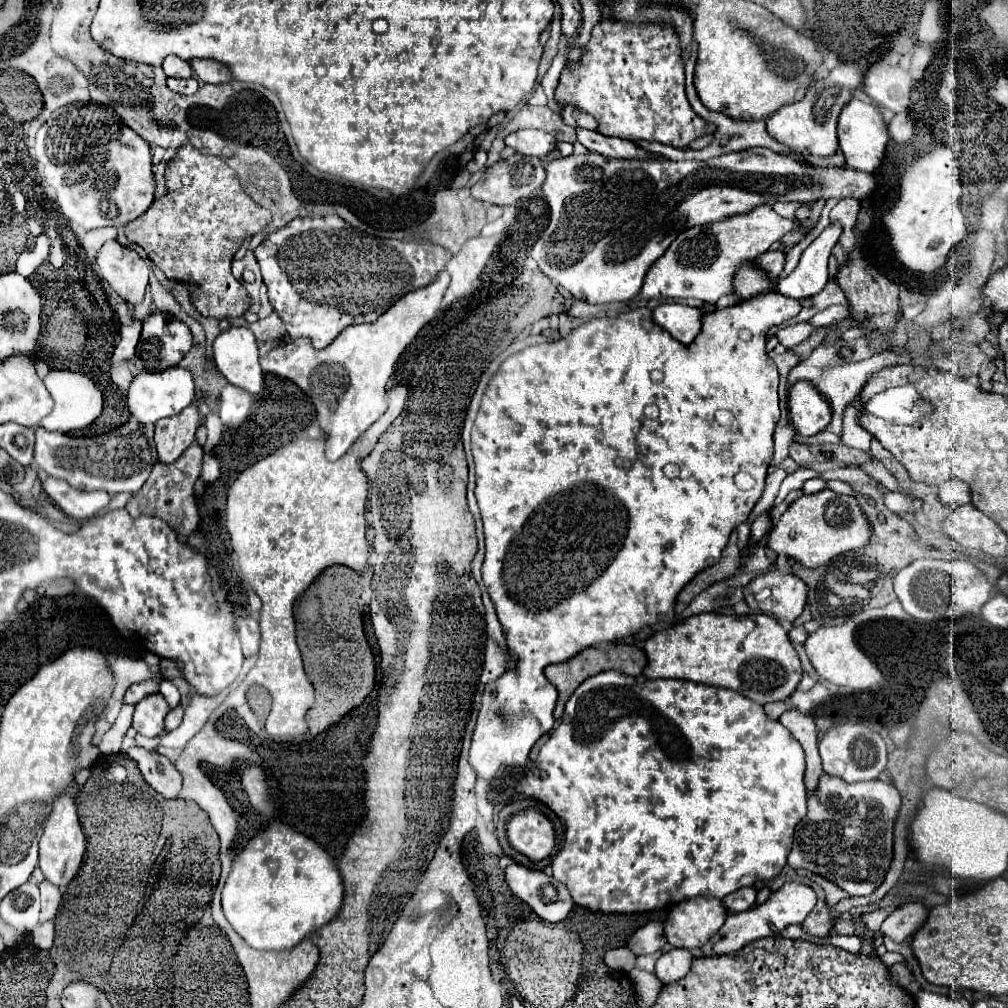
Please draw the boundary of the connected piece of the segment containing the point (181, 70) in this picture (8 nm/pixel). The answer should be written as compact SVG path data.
M169 55L163 61L163 71L165 71L167 77L191 77L193 75L189 61L179 59L177 55Z

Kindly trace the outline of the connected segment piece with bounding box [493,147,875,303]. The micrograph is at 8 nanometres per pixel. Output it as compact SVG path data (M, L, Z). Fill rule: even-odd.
M755 147L755 151L727 153L709 161L637 161L607 159L599 153L583 153L557 157L545 165L545 171L547 177L543 183L543 195L549 205L549 217L541 217L539 213L527 209L519 211L515 223L503 231L503 239L493 255L523 257L523 267L527 263L537 263L537 267L553 283L559 285L559 279L567 279L563 283L569 287L563 289L567 289L575 299L587 303L611 303L635 297L643 285L647 269L655 263L655 259L665 253L665 249L675 241L681 231L693 225L707 225L731 215L743 215L759 205L773 205L779 201L779 195L783 203L815 203L819 199L865 199L875 189L875 177L865 171L837 165L817 167L807 161L801 161L799 157L775 153L763 147Z

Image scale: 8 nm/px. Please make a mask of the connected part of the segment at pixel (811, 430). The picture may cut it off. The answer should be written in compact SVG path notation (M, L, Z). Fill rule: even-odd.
M799 381L789 391L789 415L799 435L817 435L831 421L831 407L827 399L809 383Z

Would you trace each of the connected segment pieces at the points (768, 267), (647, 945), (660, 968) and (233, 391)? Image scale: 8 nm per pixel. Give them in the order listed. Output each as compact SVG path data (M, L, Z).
M767 251L767 253L759 255L757 263L759 263L773 279L777 279L779 273L783 271L783 265L785 265L785 251Z
M649 921L645 927L641 927L633 933L627 947L635 955L649 955L649 953L663 949L665 943L667 943L667 939L663 935L663 923L661 921Z
M671 949L669 953L663 953L655 965L655 975L663 979L663 983L671 983L675 979L681 979L687 975L691 965L691 953L687 949Z
M227 385L221 391L219 417L227 425L231 435L235 435L237 429L247 421L249 411L251 411L251 395L247 391L233 385Z

